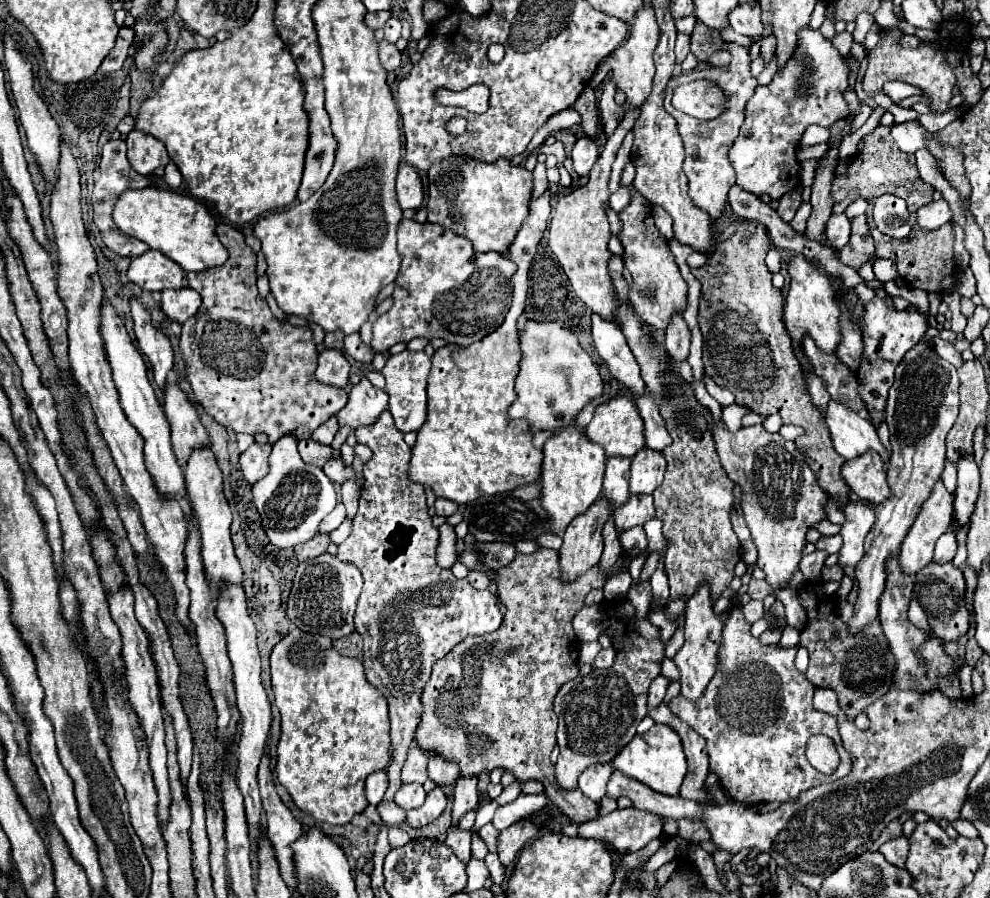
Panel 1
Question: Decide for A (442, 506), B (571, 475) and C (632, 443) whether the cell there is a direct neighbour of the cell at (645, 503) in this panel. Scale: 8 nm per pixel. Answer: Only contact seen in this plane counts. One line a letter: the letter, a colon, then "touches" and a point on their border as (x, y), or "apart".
A: apart
B: apart
C: apart

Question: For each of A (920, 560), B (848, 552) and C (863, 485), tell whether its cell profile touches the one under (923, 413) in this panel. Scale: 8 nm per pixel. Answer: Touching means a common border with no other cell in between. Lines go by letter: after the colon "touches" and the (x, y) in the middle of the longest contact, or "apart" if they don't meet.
A: touches (916, 516)
B: touches (865, 537)
C: touches (888, 486)

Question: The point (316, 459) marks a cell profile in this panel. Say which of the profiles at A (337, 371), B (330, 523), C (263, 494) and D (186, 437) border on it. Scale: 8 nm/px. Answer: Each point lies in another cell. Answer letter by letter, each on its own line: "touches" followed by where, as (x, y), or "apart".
A: apart
B: apart
C: touches (303, 460)
D: apart

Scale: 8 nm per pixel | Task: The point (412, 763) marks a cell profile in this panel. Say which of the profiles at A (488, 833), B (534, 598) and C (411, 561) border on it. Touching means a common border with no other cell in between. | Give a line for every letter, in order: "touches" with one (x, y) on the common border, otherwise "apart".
A: apart
B: touches (421, 747)
C: touches (403, 764)

